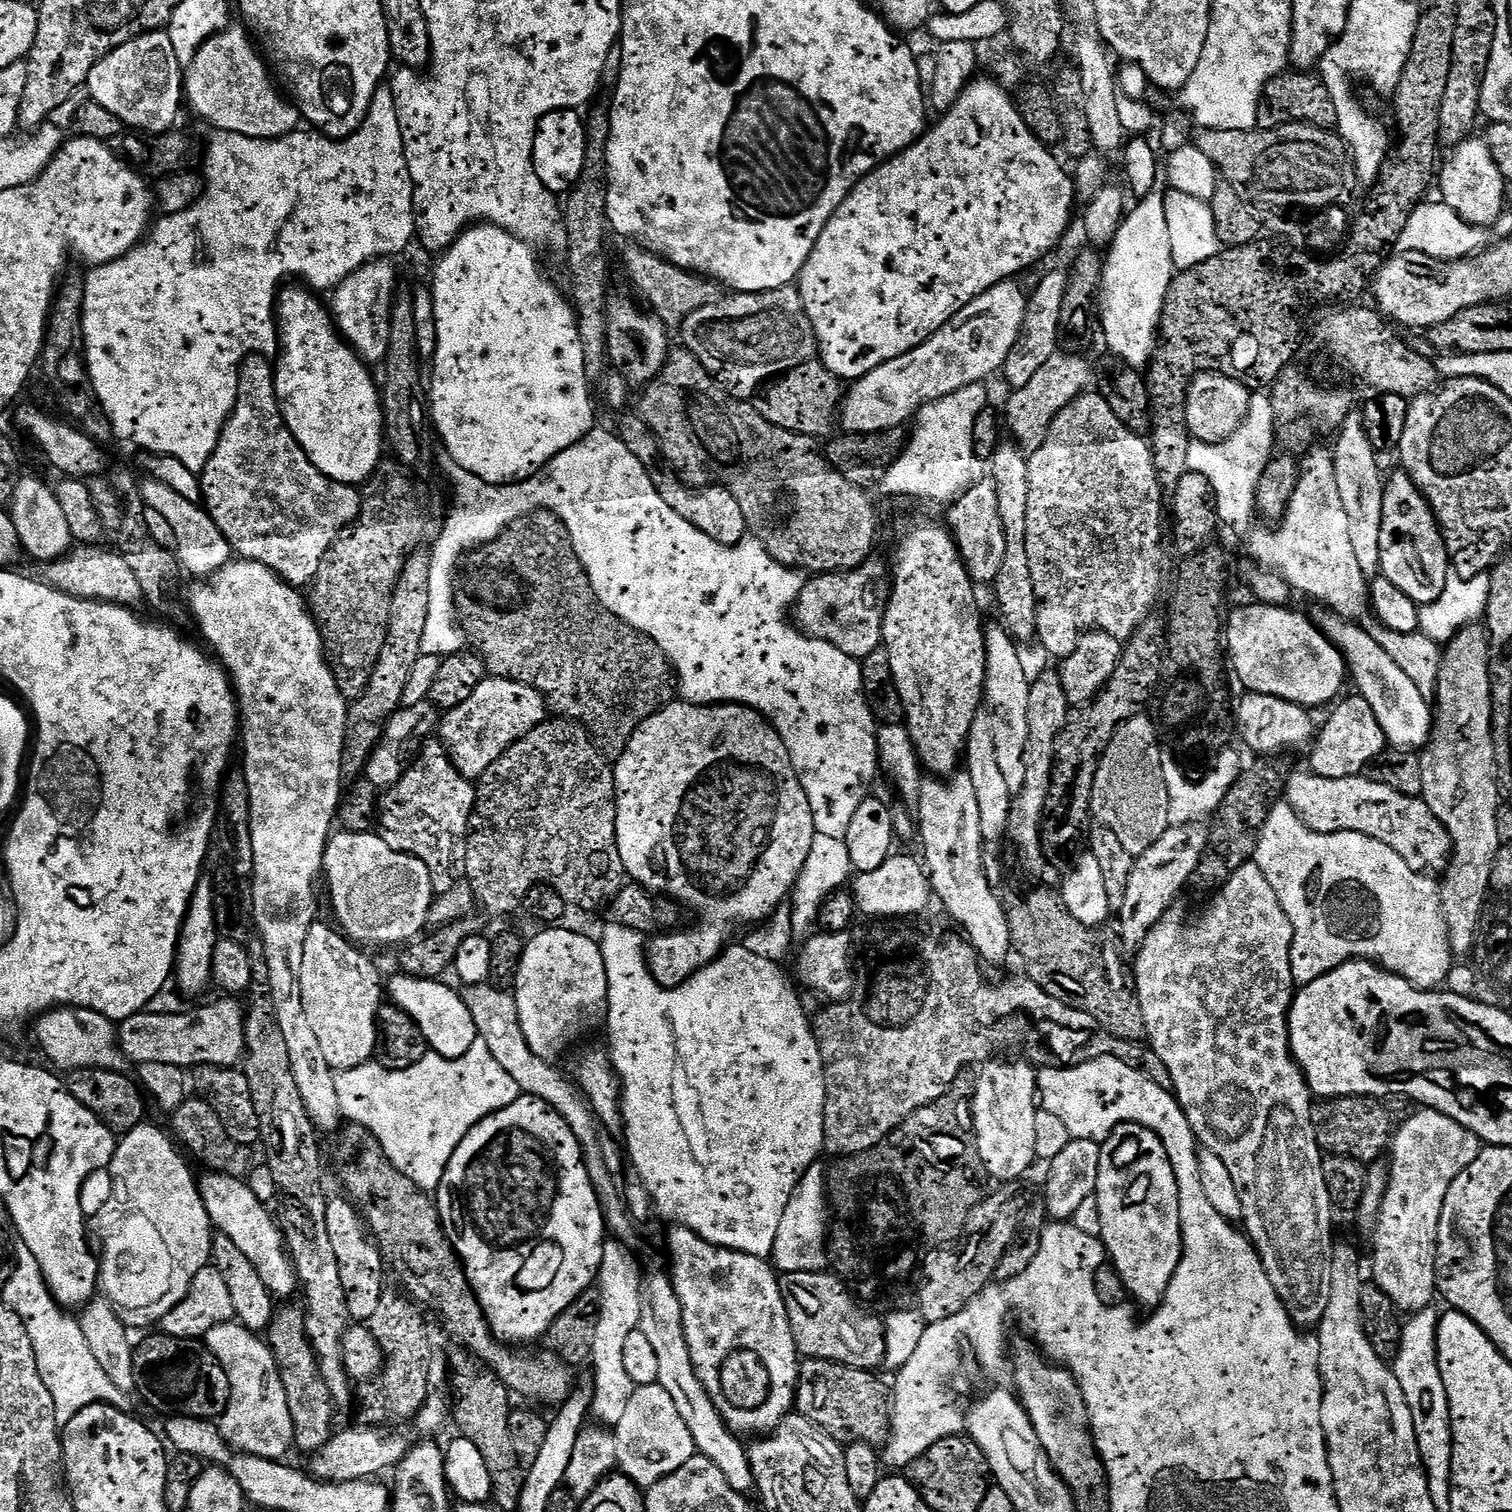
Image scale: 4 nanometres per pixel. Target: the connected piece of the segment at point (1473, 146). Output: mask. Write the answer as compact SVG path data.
M1465 138L1451 145L1448 157L1443 157L1438 168L1438 184L1442 201L1450 210L1454 210L1467 224L1484 230L1487 224L1492 224L1500 216L1504 208L1504 188L1506 181L1499 172L1494 158L1488 149L1484 138Z

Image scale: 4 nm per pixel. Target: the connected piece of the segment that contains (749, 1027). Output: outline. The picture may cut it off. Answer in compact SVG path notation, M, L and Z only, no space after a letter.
M639 939L599 941L602 958L606 966L608 983L608 1045L606 1051L612 1058L612 1067L620 1078L622 1089L622 1133L628 1156L636 1167L639 1183L647 1190L651 1203L677 1225L694 1230L706 1242L719 1248L729 1248L742 1254L768 1260L772 1255L774 1238L778 1238L778 1226L782 1214L786 1214L786 1202L794 1194L802 1174L812 1164L821 1159L824 1152L824 1107L826 1106L826 1078L822 1054L818 1050L816 1033L810 1023L810 1016L804 1013L804 1004L798 993L792 989L790 981L784 977L779 963L767 961L750 954L742 946L725 947L724 951L711 960L705 968L691 973L683 984L676 988L663 988L648 972L647 959L642 955Z

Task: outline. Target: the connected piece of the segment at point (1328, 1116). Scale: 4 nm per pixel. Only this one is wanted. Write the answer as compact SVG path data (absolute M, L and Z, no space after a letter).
M1338 1096L1321 1099L1312 1109L1312 1125L1316 1131L1316 1141L1327 1155L1354 1158L1365 1166L1377 1161L1383 1150L1385 1153L1390 1144L1390 1133L1393 1131L1393 1126L1385 1119L1380 1100L1371 1096Z

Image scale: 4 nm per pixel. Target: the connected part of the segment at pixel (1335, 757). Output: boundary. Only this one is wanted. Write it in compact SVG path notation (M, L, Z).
M1352 694L1351 696L1349 700L1341 699L1331 709L1331 711L1333 710L1332 717L1325 722L1324 729L1321 732L1319 729L1318 735L1311 745L1311 748L1313 748L1310 771L1316 776L1322 778L1350 778L1351 776L1361 775L1367 764L1379 752L1385 751L1386 741L1383 730L1379 728L1378 722L1375 721L1370 706L1360 695Z

